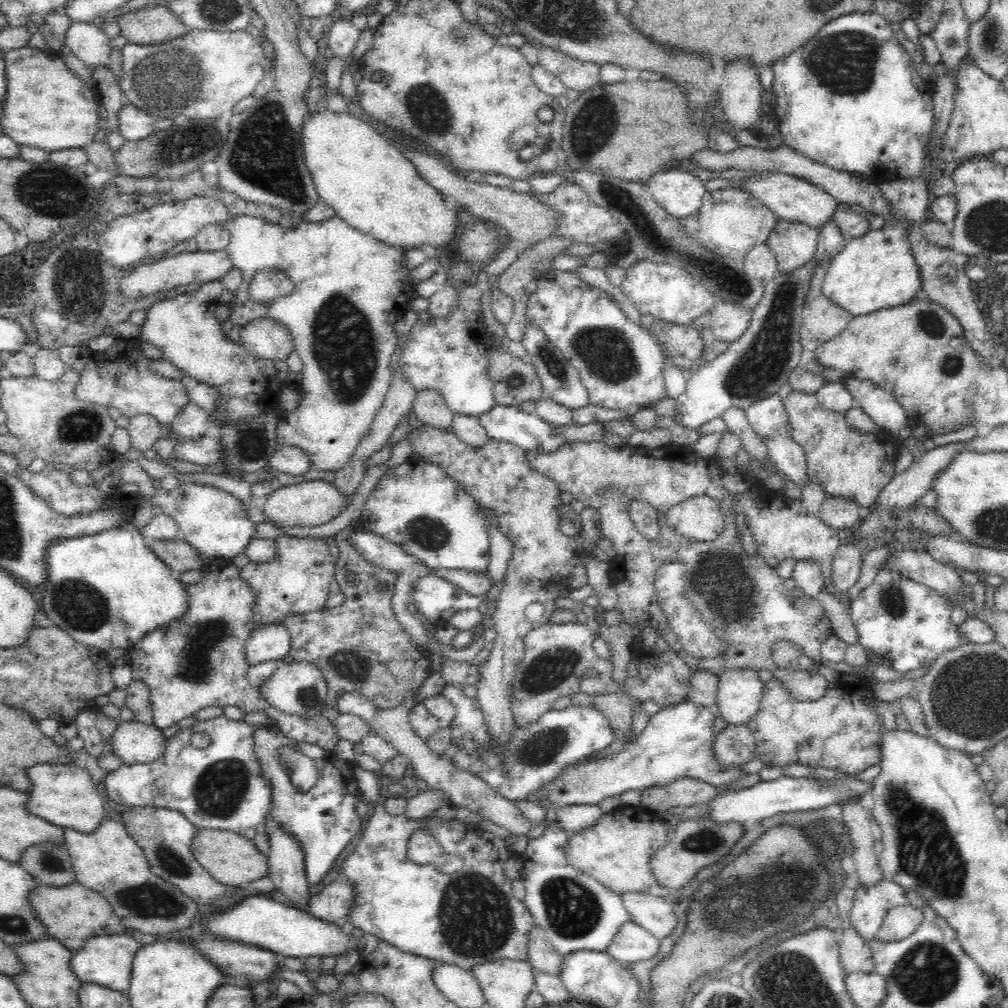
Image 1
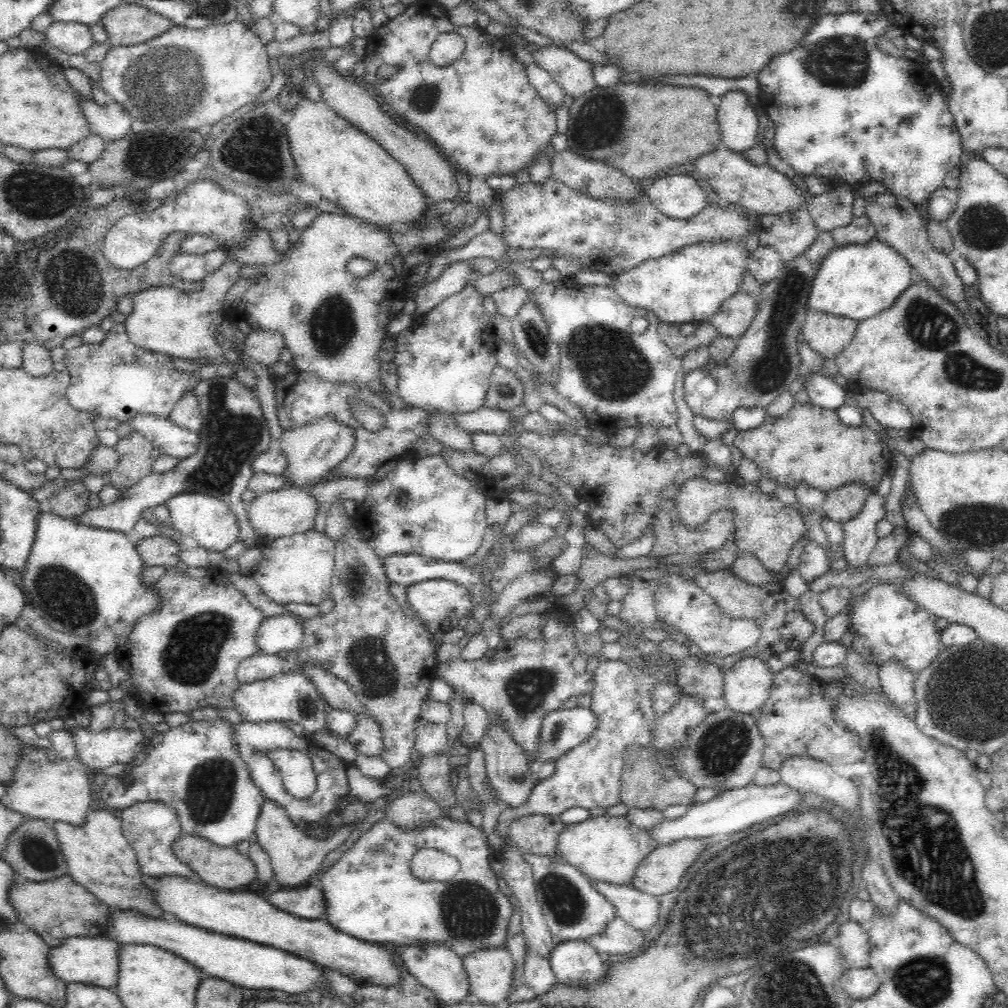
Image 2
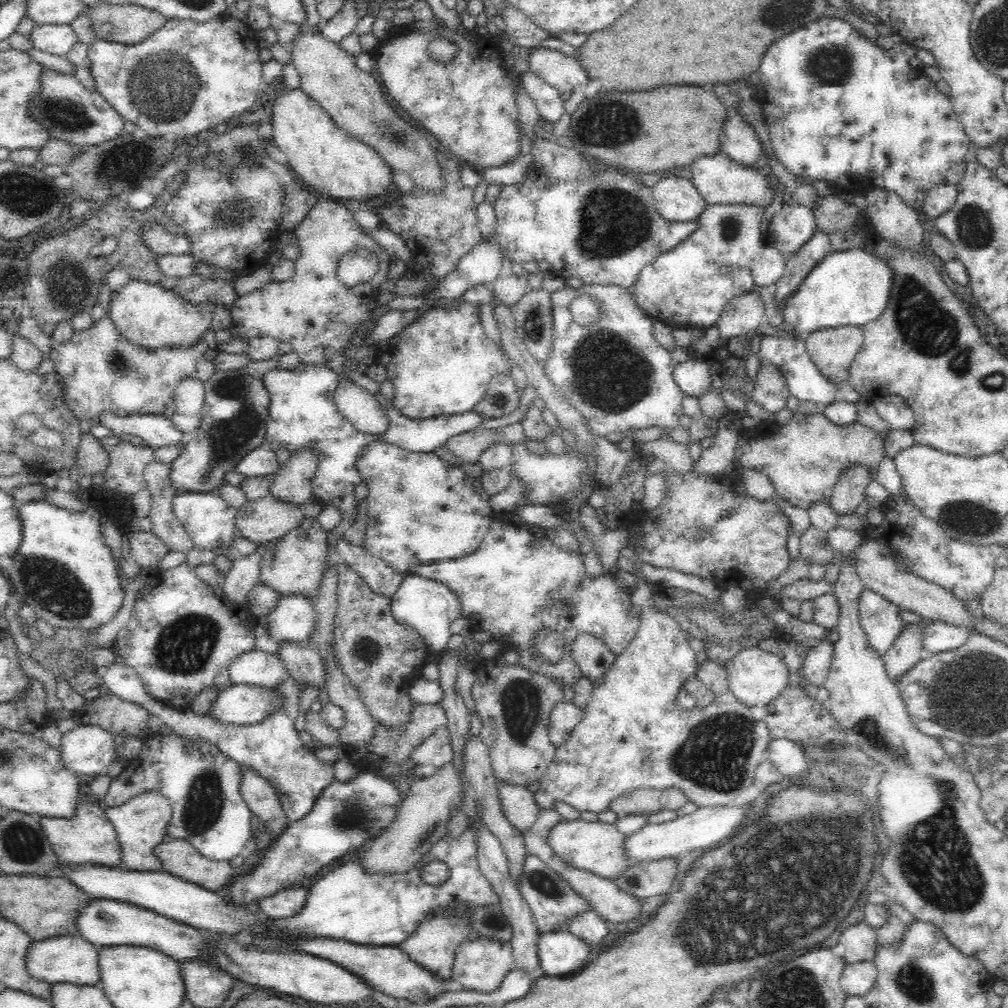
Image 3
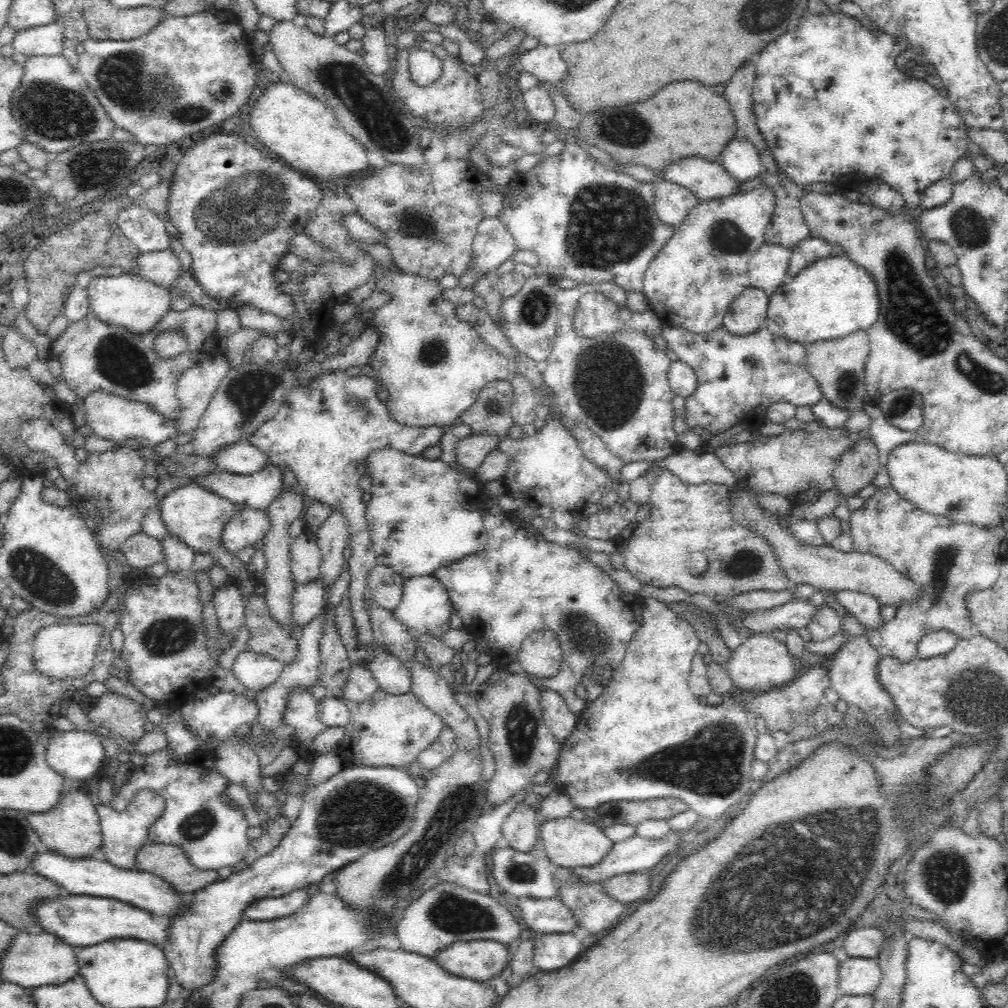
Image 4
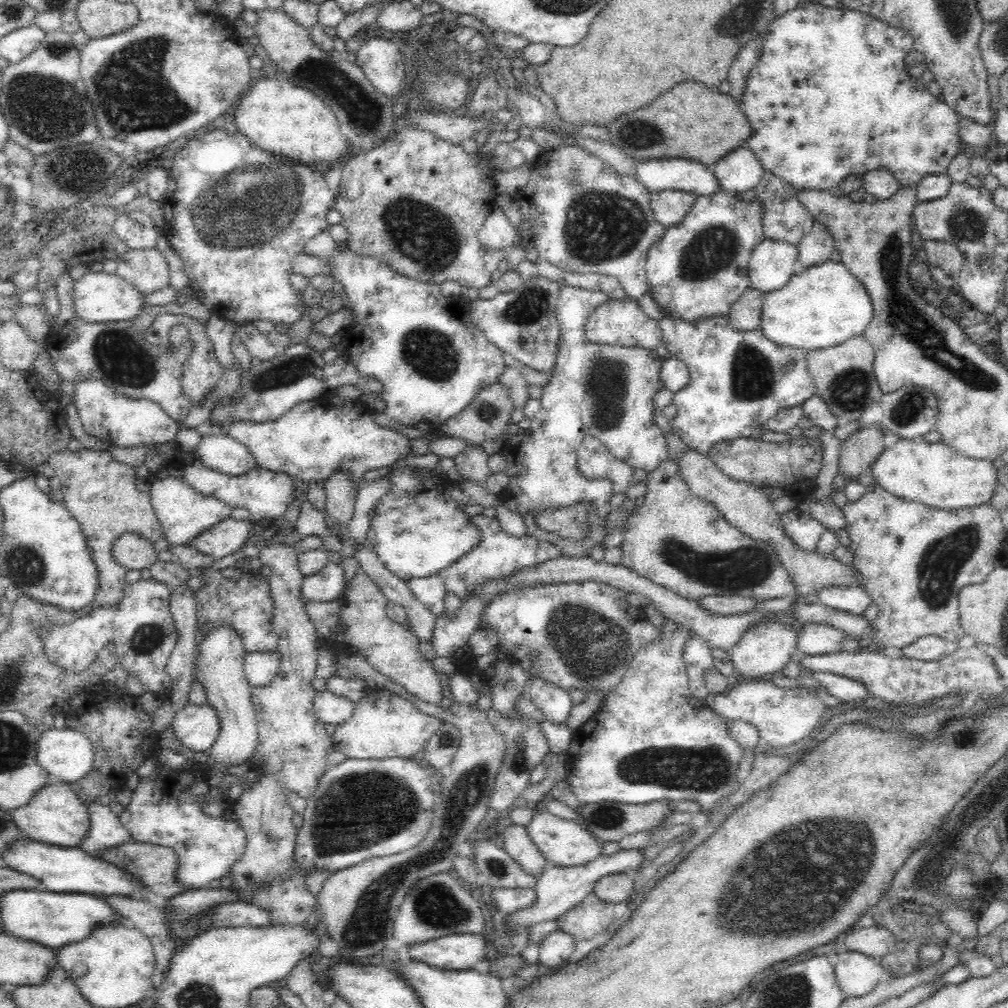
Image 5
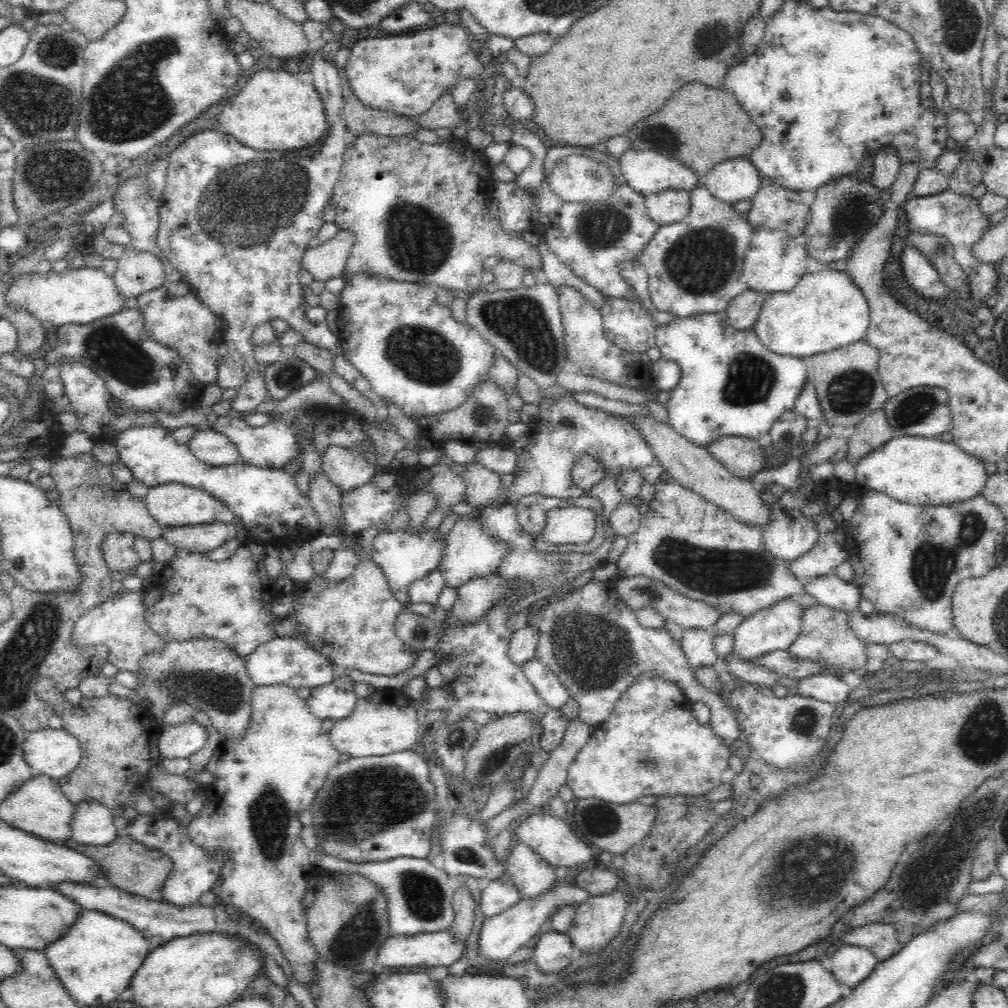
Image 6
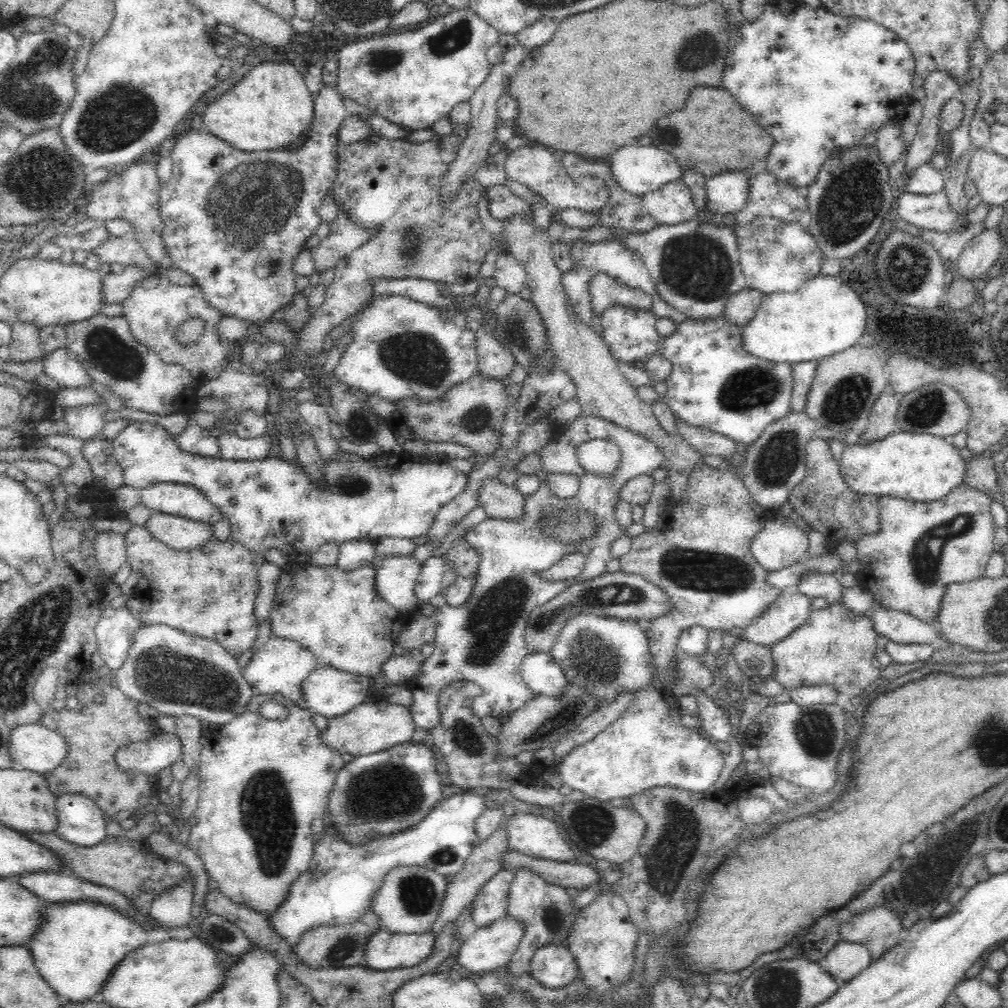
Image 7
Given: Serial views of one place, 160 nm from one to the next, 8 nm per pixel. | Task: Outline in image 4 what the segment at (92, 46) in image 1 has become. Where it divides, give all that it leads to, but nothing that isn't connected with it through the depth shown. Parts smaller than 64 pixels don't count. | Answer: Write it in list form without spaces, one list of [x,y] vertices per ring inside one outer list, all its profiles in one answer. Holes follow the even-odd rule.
[[[52,22],[44,26],[17,31],[10,44],[15,52],[27,57],[55,56],[62,54],[62,38],[64,38],[63,26]]]

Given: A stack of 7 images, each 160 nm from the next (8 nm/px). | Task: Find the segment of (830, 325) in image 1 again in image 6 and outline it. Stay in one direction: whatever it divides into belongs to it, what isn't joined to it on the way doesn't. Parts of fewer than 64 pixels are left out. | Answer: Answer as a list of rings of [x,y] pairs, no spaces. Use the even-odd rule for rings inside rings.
[[[864,341],[811,356],[816,398],[824,421],[852,430],[870,412],[883,408],[889,398],[879,371],[879,351]]]

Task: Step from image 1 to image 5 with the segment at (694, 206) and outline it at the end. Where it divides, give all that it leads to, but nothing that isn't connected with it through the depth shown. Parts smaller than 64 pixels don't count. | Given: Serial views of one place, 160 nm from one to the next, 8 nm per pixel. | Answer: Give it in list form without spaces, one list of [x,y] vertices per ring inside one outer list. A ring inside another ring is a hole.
[[[662,190],[651,192],[650,206],[656,222],[665,227],[678,224],[697,200],[692,192],[682,190]]]

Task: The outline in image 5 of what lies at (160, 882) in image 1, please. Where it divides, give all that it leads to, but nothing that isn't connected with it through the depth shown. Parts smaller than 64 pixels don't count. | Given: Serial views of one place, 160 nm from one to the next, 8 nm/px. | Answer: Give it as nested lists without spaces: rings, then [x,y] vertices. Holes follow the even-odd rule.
[[[51,780],[34,792],[28,804],[10,809],[8,812],[14,824],[24,831],[28,838],[56,846],[74,847],[78,846],[78,842],[84,838],[84,834],[90,828],[90,819],[85,805],[86,803],[78,799],[78,795],[69,787],[69,783]]]

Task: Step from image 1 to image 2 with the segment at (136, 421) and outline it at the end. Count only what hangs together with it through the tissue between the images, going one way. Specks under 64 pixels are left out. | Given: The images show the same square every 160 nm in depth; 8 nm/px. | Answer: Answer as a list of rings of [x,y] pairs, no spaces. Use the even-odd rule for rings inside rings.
[[[134,430],[124,438],[120,438],[114,449],[118,453],[117,465],[110,472],[107,480],[116,489],[130,488],[139,480],[152,473],[153,444]]]

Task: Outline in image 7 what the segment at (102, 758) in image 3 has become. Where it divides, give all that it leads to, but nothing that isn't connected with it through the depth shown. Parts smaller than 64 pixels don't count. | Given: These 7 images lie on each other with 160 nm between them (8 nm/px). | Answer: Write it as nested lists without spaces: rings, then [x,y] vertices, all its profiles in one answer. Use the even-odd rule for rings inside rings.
[[[40,722],[14,726],[8,732],[8,757],[14,770],[48,772],[66,758],[66,741]]]

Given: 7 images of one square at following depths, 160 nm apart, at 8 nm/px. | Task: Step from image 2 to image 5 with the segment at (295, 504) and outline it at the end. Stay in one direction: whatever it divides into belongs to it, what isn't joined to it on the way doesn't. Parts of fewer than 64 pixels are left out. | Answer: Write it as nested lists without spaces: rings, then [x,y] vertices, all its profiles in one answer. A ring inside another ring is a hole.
[[[225,518],[212,526],[209,530],[201,532],[198,537],[189,541],[190,548],[200,550],[214,559],[220,560],[236,552],[253,533],[254,522],[247,520]]]

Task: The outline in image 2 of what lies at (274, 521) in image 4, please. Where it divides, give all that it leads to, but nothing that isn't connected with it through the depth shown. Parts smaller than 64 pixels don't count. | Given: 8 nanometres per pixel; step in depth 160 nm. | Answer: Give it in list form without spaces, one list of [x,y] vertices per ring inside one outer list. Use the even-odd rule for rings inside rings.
[[[324,417],[306,426],[285,430],[277,444],[286,455],[286,468],[282,472],[284,481],[288,481],[286,487],[298,487],[298,489],[310,489],[318,483],[318,479],[324,477],[330,468],[338,466],[342,462],[352,446],[354,446],[354,429],[344,426],[336,419]]]

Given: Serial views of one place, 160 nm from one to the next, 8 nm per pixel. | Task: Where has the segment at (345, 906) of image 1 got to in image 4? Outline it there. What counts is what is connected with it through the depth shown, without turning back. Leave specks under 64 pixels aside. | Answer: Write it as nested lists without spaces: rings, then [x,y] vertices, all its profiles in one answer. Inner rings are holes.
[[[306,887],[292,890],[278,898],[263,898],[250,904],[242,912],[242,918],[251,921],[269,921],[294,914],[309,899]]]

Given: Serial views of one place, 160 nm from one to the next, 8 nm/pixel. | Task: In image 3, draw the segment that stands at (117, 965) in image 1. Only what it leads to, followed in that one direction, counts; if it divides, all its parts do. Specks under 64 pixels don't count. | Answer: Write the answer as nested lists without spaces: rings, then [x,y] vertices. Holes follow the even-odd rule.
[[[78,934],[30,940],[30,944],[26,946],[24,958],[28,975],[40,982],[97,985],[100,980],[98,947],[84,941]]]

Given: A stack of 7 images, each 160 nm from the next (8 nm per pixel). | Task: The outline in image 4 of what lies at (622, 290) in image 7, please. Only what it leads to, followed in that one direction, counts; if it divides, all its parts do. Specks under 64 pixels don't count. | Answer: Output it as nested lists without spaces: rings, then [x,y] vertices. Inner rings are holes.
[[[570,140],[566,143],[560,154],[547,156],[542,159],[532,170],[520,174],[513,180],[509,188],[504,192],[505,202],[497,217],[506,225],[506,228],[515,238],[517,250],[531,250],[539,260],[539,266],[544,274],[550,275],[557,280],[570,278],[578,283],[602,283],[610,282],[620,285],[624,290],[632,292],[643,292],[643,276],[660,248],[666,244],[666,240],[674,234],[674,227],[663,223],[656,214],[654,206],[654,186],[650,181],[638,181],[624,172],[618,172],[610,166],[602,165],[598,159],[590,155],[585,146],[577,141]]]

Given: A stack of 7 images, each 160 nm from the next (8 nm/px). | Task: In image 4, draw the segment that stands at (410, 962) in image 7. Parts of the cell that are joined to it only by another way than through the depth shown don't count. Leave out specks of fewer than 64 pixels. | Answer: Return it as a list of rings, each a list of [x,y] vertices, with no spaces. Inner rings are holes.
[[[462,940],[448,944],[429,958],[452,974],[484,981],[504,969],[509,952],[509,946],[495,940]]]

